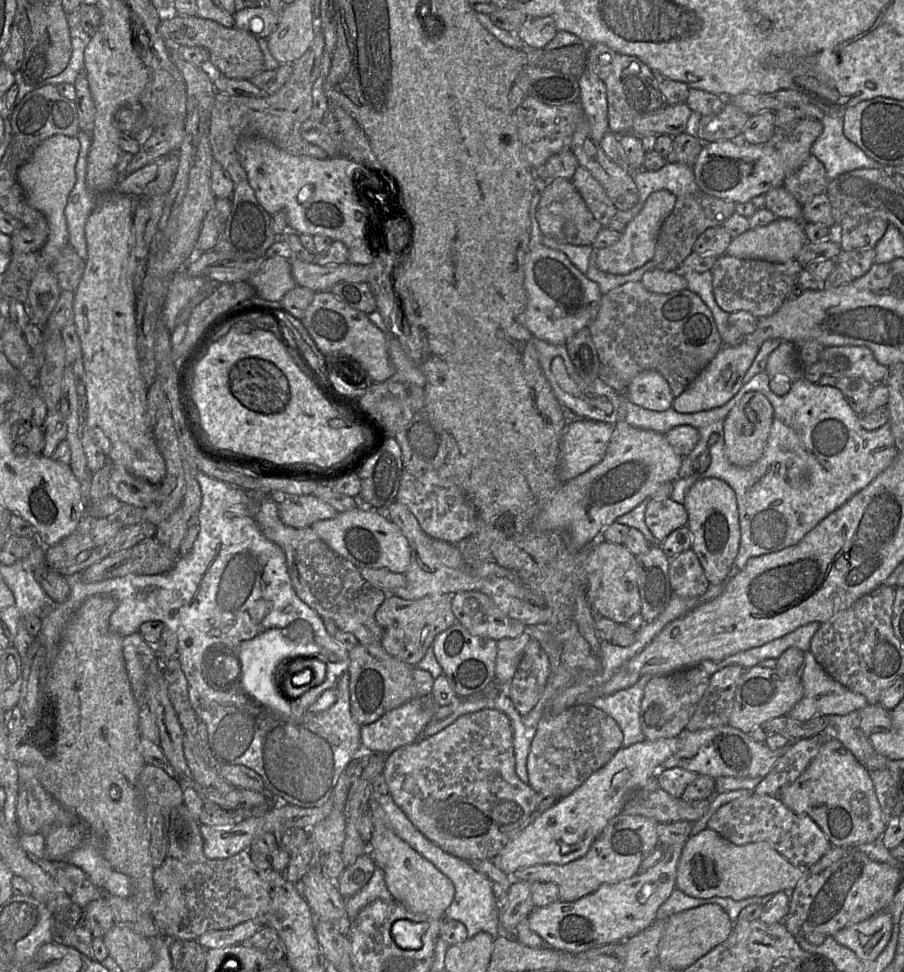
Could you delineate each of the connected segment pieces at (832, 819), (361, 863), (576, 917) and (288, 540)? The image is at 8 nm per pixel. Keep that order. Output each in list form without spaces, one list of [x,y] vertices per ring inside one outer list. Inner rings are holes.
[[[826,739],[820,747],[818,754],[809,764],[809,766],[805,769],[805,771],[792,783],[785,785],[782,787],[777,795],[780,801],[791,811],[797,814],[808,815],[822,830],[827,840],[831,844],[832,847],[858,847],[860,845],[872,843],[878,839],[880,839],[887,827],[887,823],[884,820],[876,793],[874,789],[873,782],[869,776],[869,772],[862,766],[857,759],[853,756],[853,754],[846,749],[842,743],[835,739]]]
[[[365,853],[352,865],[345,867],[334,884],[344,898],[350,898],[366,886],[375,869],[376,865],[371,855]]]
[[[677,843],[664,847],[663,858],[645,873],[638,873],[616,884],[603,884],[595,892],[574,902],[559,900],[546,907],[534,908],[528,917],[530,929],[540,936],[547,946],[570,954],[579,954],[600,946],[623,942],[635,936],[654,923],[658,909],[676,889],[677,869],[684,844]]]
[[[248,493],[249,512],[264,536],[283,550],[288,573],[297,596],[323,619],[333,621],[339,630],[354,635],[359,644],[381,643],[382,629],[375,619],[375,614],[387,598],[387,593],[364,580],[360,570],[353,563],[333,552],[312,528],[292,528],[284,525],[278,514],[279,499],[271,497],[271,494]]]

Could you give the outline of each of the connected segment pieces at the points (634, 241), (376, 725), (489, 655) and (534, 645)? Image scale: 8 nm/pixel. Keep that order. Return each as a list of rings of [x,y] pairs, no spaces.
[[[658,190],[649,195],[640,212],[626,224],[620,239],[613,245],[596,250],[596,266],[610,274],[628,274],[646,264],[654,257],[660,229],[671,214],[677,197],[668,190]]]
[[[412,699],[383,715],[377,721],[361,726],[361,743],[368,753],[390,754],[414,743],[421,730],[433,721],[421,707],[421,699]]]
[[[456,623],[440,633],[432,646],[443,673],[460,698],[484,697],[484,691],[495,680],[497,641],[472,635],[464,626]]]
[[[531,639],[526,645],[518,669],[508,685],[508,695],[517,712],[521,716],[527,715],[540,700],[550,676],[550,662],[548,655],[539,641]]]

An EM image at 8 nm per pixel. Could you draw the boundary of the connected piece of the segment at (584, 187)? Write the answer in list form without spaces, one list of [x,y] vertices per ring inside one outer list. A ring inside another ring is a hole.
[[[581,165],[576,168],[571,183],[582,196],[594,218],[606,227],[615,217],[617,209],[600,183]]]

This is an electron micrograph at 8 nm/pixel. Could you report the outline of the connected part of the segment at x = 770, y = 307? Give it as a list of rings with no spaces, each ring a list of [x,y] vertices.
[[[726,254],[715,261],[712,269],[714,298],[728,312],[748,311],[758,319],[772,315],[790,297],[798,276],[805,267],[796,259],[785,263],[740,259]]]

